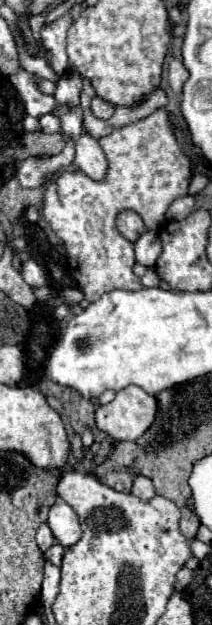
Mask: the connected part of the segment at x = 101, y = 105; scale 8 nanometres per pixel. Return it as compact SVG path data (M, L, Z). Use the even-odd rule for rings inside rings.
M94 97L92 99L92 113L98 117L98 119L110 119L114 115L114 105L110 105L108 101L100 99L100 97Z

